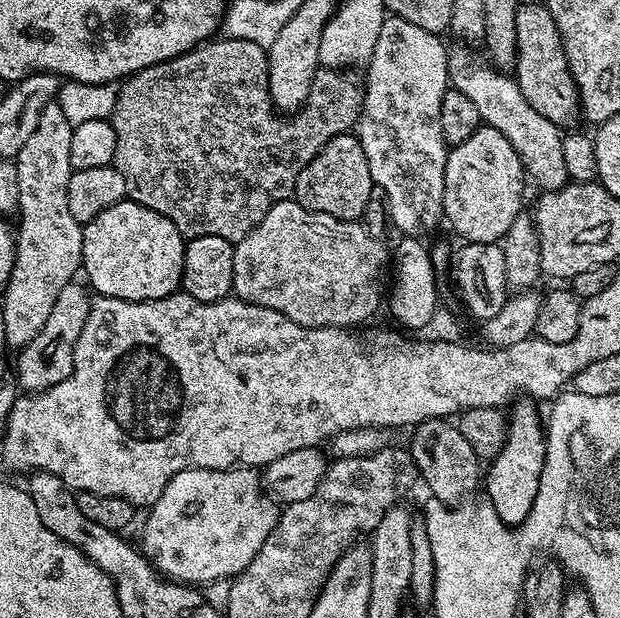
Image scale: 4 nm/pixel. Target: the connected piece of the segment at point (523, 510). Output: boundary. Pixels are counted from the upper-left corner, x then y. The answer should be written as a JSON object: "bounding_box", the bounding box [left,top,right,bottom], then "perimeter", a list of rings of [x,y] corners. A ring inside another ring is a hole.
{"bounding_box":[484,398,546,524],"perimeter":[[[518,398],[513,401],[506,421],[506,441],[494,459],[489,461],[484,472],[485,495],[490,505],[500,514],[505,524],[522,524],[536,502],[536,490],[540,490],[540,474],[544,474],[546,457],[546,433],[544,420],[538,417],[539,405],[530,398]],[[535,404],[535,405],[534,405]],[[514,408],[514,409],[513,409]]]}

